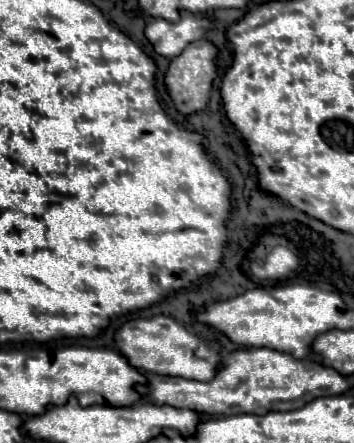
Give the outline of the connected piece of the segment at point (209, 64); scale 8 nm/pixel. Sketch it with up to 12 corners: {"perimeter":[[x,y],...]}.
{"perimeter":[[195,40],[171,60],[165,82],[179,112],[207,106],[217,46]]}

